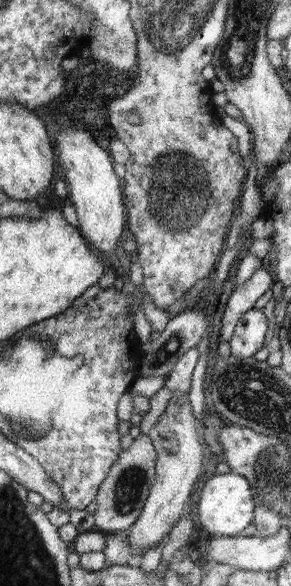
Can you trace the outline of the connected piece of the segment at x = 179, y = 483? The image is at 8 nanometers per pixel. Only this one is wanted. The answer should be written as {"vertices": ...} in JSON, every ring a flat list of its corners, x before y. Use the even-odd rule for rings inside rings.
{"vertices":[[173,391,164,414,158,420,148,434,157,452,155,482,151,486,140,516,131,528,122,533,137,560,144,555,145,550,159,545,161,539,171,532,175,522,181,518,183,508,193,492,193,484,201,476,201,468,205,462,203,445,197,436,197,426,201,423,193,415,188,392]]}

